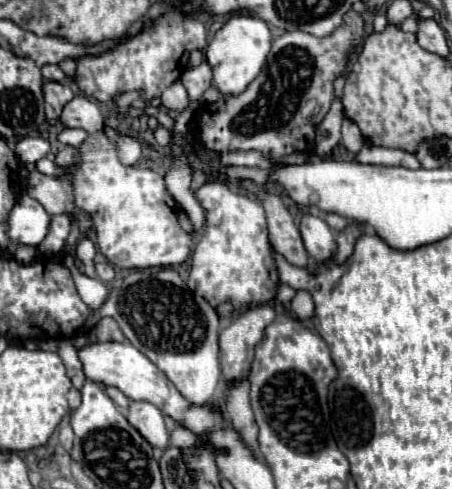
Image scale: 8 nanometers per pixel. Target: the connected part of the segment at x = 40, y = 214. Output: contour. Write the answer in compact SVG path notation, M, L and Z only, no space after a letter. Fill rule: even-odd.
M23 195L23 201L15 203L9 215L7 235L11 237L13 243L37 247L49 233L49 223L51 215L41 207L41 203L37 203L29 195Z

